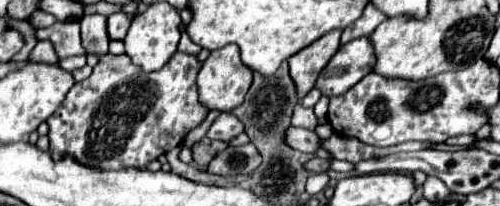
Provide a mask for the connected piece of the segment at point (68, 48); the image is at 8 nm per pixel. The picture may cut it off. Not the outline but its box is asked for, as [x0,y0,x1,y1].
[35,22,85,60]

